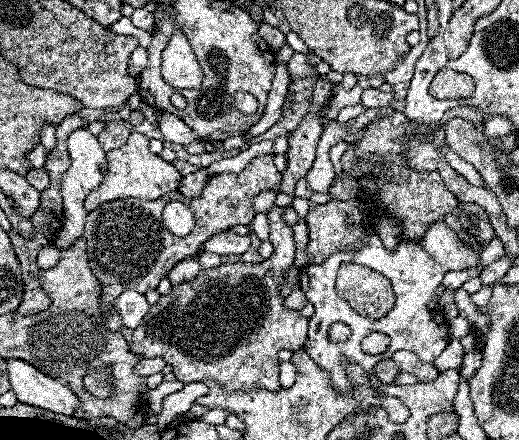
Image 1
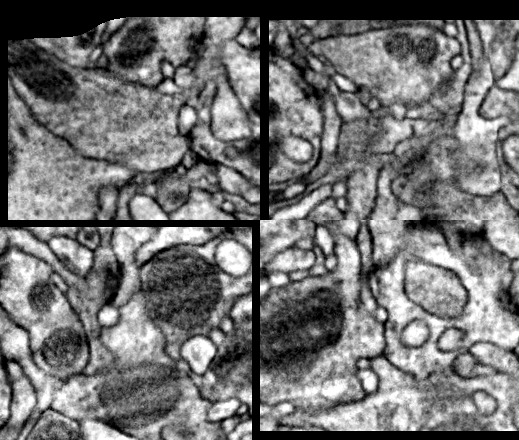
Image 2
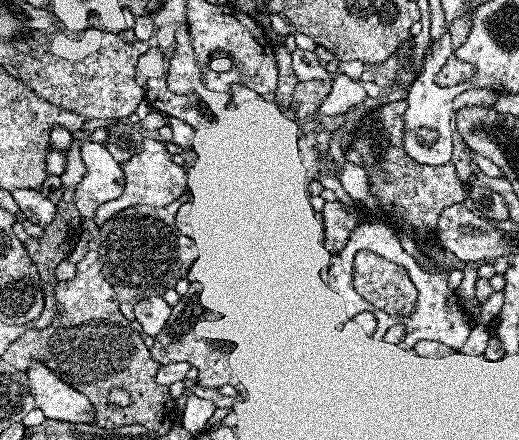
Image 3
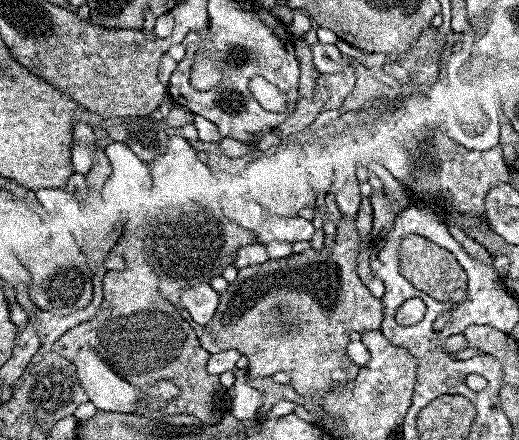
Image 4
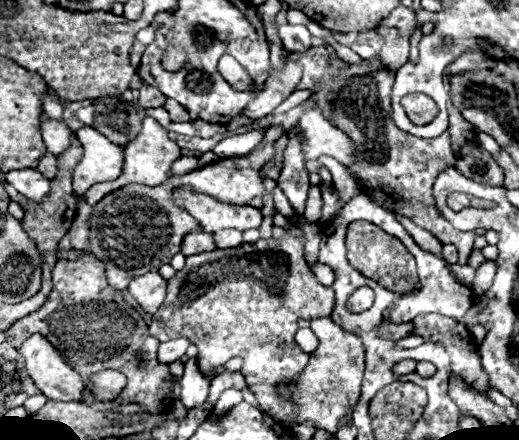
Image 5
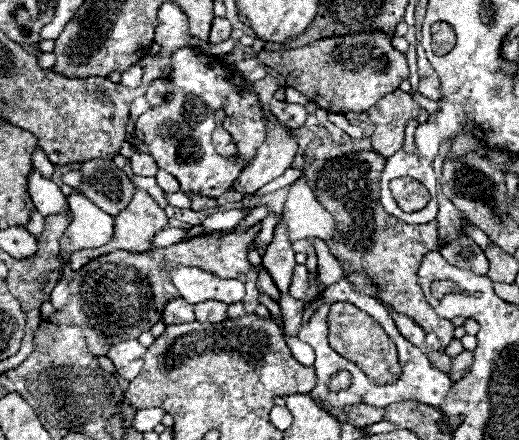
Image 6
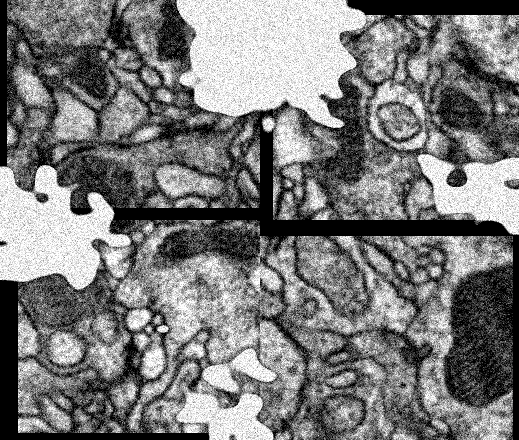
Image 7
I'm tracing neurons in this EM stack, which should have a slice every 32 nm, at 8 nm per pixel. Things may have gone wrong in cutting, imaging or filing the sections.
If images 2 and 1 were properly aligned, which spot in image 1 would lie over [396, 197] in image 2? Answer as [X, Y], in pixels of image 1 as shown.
[333, 163]

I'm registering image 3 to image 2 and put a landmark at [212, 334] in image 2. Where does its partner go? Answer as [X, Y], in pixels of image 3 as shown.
[168, 297]

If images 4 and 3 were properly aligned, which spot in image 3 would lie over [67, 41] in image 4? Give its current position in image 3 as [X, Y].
[45, 42]

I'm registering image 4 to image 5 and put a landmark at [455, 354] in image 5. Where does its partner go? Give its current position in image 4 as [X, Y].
[505, 367]

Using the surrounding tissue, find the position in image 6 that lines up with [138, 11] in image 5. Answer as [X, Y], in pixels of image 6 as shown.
[136, 79]

